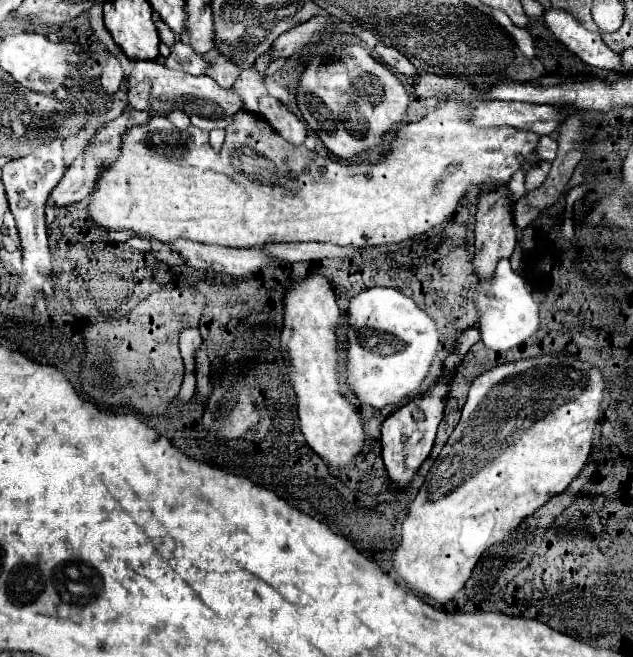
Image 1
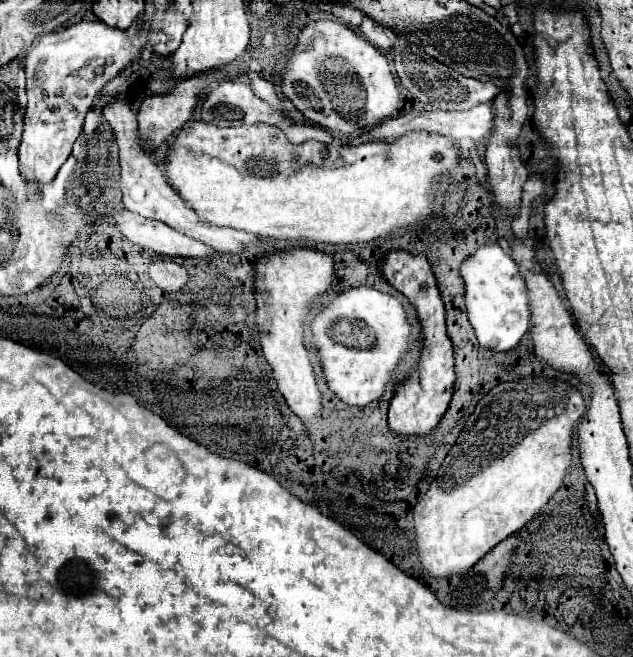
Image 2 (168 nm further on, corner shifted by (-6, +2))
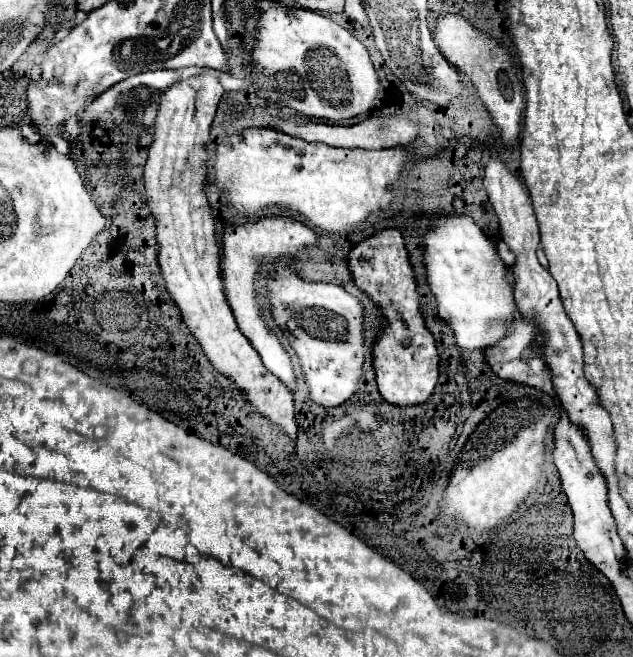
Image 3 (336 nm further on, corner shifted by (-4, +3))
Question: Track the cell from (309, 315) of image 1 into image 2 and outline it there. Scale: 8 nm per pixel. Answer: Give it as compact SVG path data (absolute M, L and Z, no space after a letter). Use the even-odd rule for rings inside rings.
M290 248L264 254L254 264L256 330L266 362L270 364L278 390L300 420L314 418L322 408L314 370L304 348L304 320L310 316L310 300L324 294L332 284L332 256L314 248Z

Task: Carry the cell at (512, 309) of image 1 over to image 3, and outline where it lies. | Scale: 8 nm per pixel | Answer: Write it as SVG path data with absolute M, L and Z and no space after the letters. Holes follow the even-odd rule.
M468 215L434 217L434 227L424 237L424 249L426 249L424 263L428 269L428 283L430 283L432 293L436 295L436 309L438 309L440 319L444 319L454 329L456 345L462 349L484 351L484 349L492 347L492 343L502 341L514 321L516 303L514 303L512 283L508 279L510 269L500 259L500 255L494 247L494 241L488 239Z

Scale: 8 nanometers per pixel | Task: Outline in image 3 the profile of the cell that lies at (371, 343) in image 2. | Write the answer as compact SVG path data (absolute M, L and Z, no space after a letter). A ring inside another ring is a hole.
M276 267L272 281L268 281L268 289L272 313L280 327L288 331L292 347L300 357L310 387L310 399L324 407L336 407L348 401L356 393L364 375L366 307L344 287L308 283L286 267Z

